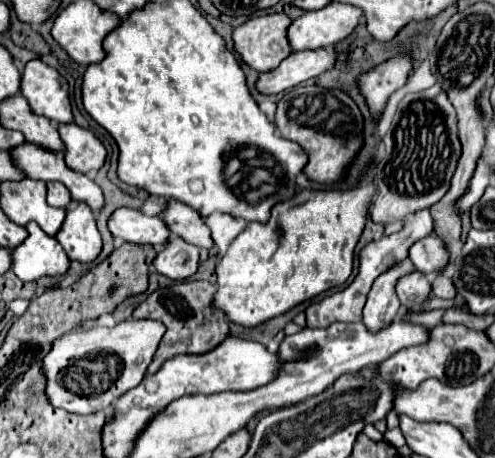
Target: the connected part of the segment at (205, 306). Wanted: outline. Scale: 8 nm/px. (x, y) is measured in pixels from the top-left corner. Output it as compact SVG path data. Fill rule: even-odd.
M207 280L175 282L173 286L151 292L147 300L143 300L135 308L133 318L161 320L167 326L167 332L159 344L159 350L149 366L149 374L155 374L167 358L173 358L177 354L205 354L217 348L229 336L229 324L225 320L225 314L219 308L213 308L215 290L217 288Z

